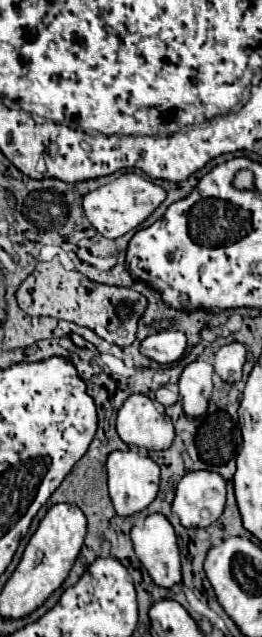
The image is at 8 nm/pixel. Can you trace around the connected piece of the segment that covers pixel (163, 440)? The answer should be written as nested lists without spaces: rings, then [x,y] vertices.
[[[131,395],[117,417],[117,433],[123,443],[147,451],[165,451],[175,437],[171,419],[145,395]]]

